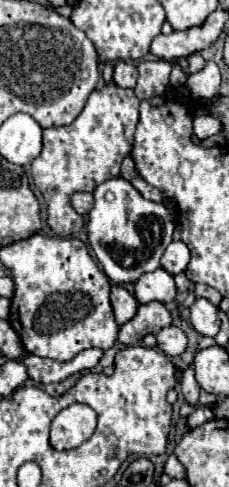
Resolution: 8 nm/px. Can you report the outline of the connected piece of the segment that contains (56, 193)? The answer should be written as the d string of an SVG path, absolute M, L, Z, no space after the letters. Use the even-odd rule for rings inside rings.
M108 84L90 94L82 114L72 124L44 130L42 152L32 160L32 178L48 204L48 226L54 234L78 234L84 226L84 218L68 204L72 192L92 192L104 180L120 174L120 164L132 150L138 108L140 100L134 90Z

